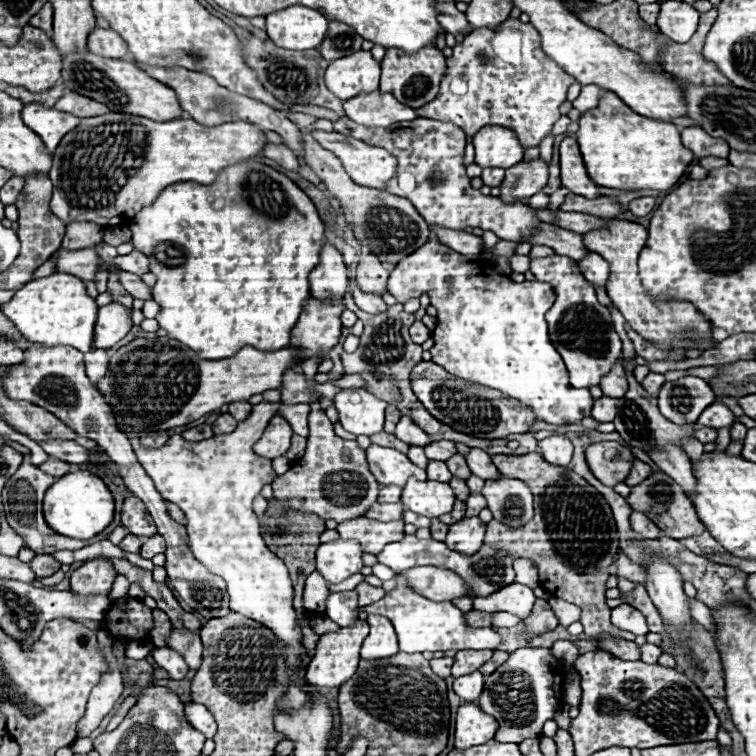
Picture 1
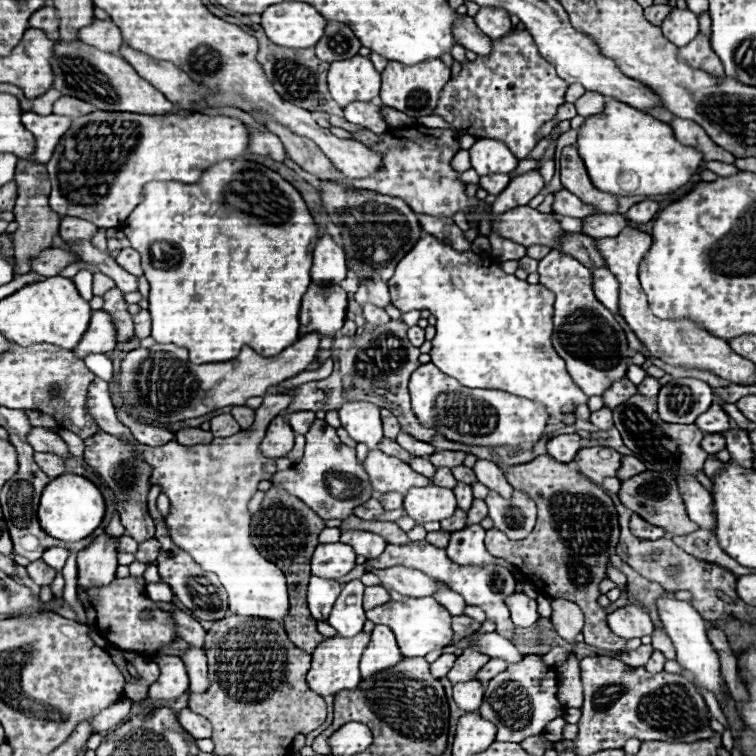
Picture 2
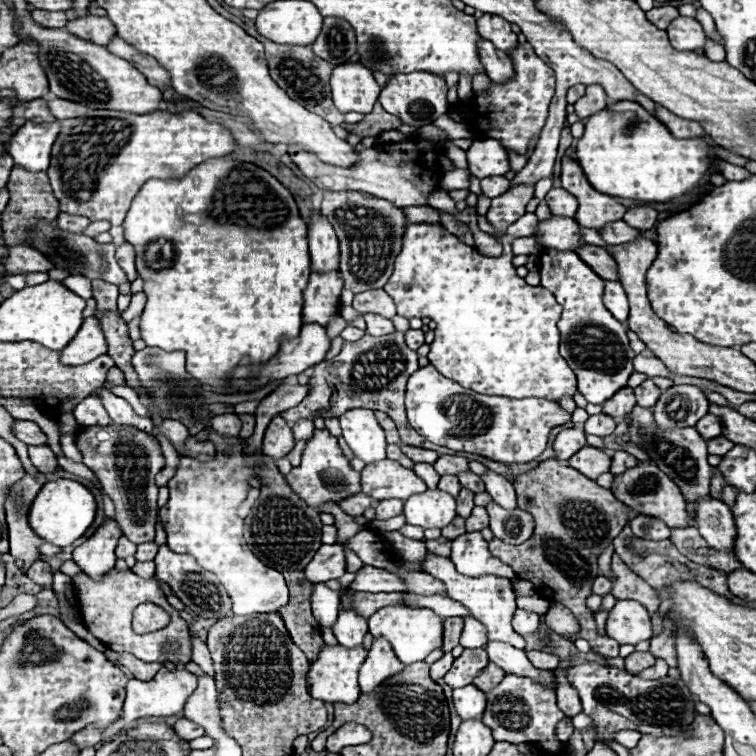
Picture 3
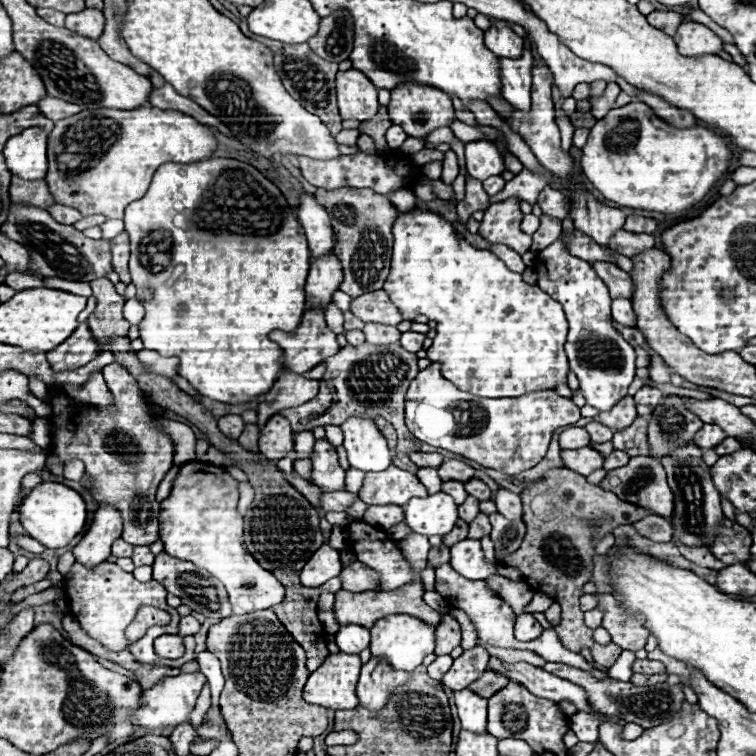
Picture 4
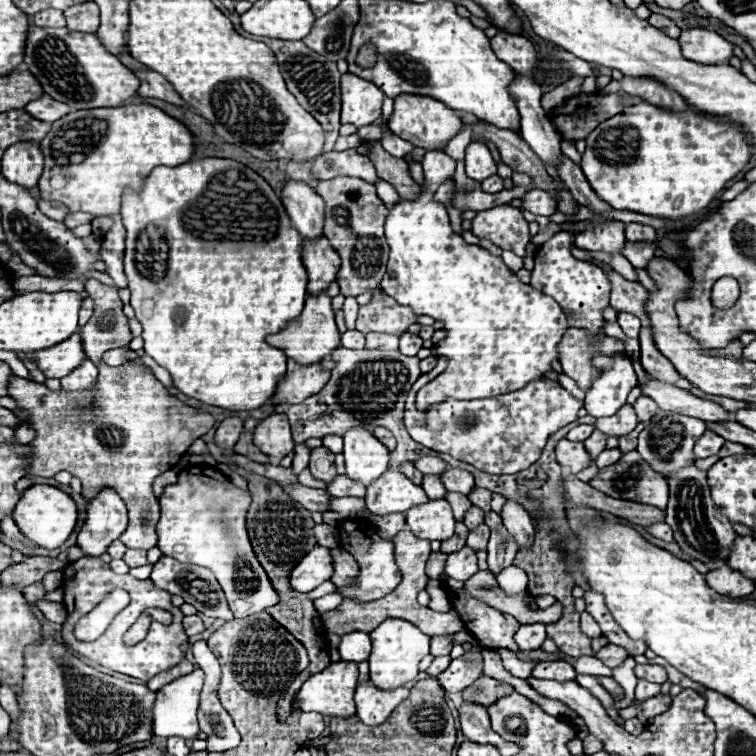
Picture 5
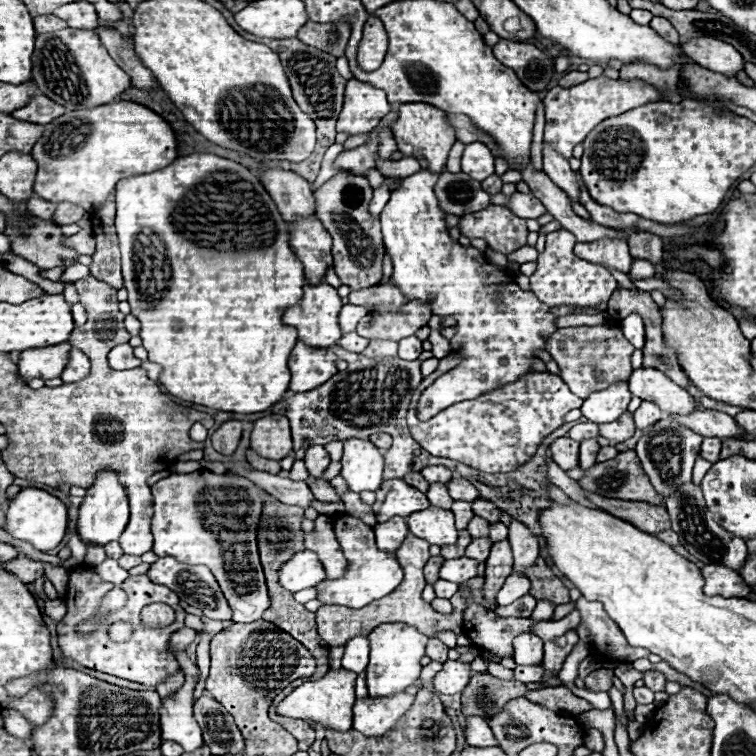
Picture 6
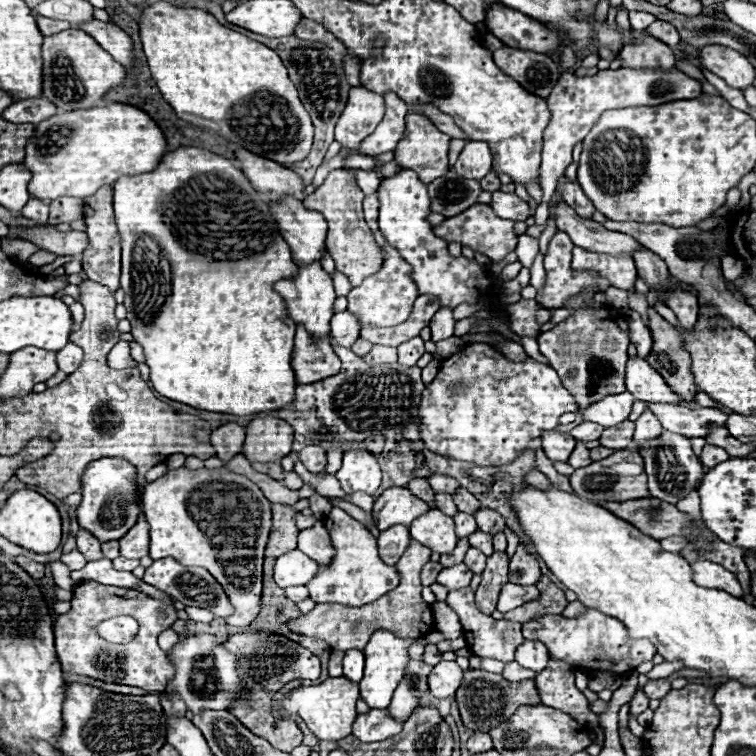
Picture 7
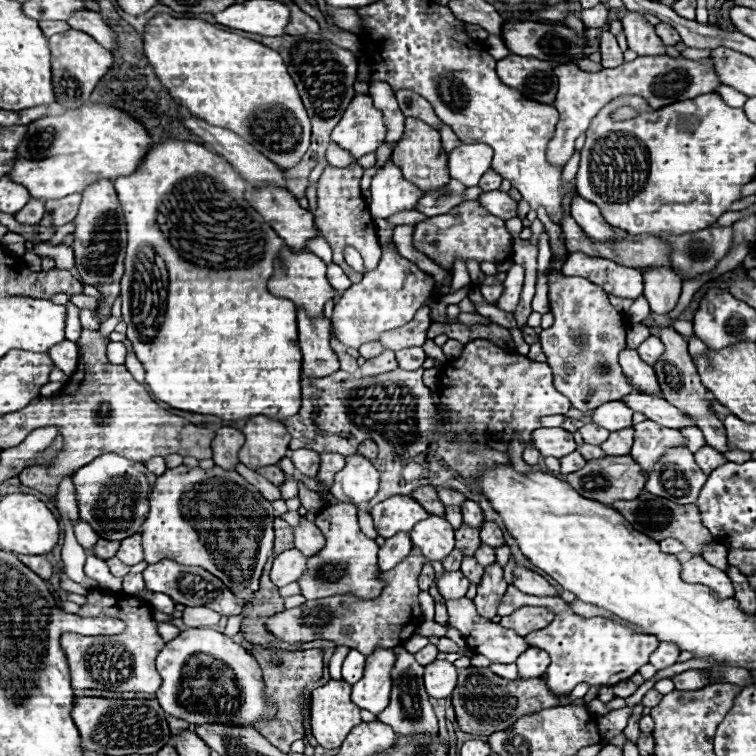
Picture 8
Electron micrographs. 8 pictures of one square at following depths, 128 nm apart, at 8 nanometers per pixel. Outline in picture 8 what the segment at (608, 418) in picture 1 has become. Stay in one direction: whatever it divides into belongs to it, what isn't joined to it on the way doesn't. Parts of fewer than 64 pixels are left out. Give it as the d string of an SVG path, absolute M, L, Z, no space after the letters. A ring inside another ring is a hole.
M572 452L570 456L562 458L560 464L562 464L562 470L560 470L560 472L562 472L562 474L570 474L570 472L576 472L576 470L584 468L586 460L584 460L584 456L582 456L580 452Z

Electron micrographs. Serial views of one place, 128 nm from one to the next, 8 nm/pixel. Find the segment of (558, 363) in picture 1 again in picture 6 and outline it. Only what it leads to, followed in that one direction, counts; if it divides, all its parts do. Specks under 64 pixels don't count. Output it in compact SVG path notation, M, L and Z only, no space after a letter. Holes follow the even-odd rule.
M420 170L418 174L404 178L402 184L392 192L388 204L384 206L380 214L382 222L382 236L386 244L386 252L392 260L392 284L406 296L406 300L420 300L426 302L432 308L432 314L436 316L454 316L454 314L466 314L470 318L460 318L456 322L456 334L452 338L452 350L460 352L464 360L452 368L450 372L442 374L434 384L430 384L420 400L418 400L418 418L430 420L436 416L442 408L448 408L450 404L472 400L474 396L492 392L494 388L502 388L506 384L512 384L514 380L526 376L532 372L532 364L538 360L536 352L546 350L546 340L558 330L554 314L550 314L550 306L542 304L534 292L524 292L514 284L514 278L506 274L504 268L488 262L484 258L484 252L474 246L462 246L456 240L450 238L444 216L438 208L438 198L434 196L434 184L438 182L442 172L426 172Z

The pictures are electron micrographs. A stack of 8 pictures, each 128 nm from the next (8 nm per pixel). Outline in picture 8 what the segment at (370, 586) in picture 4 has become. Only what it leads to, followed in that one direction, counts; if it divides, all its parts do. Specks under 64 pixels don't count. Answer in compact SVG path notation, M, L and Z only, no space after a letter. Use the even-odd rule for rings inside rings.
M302 520L302 524L294 526L294 546L304 556L308 556L308 558L316 556L324 548L324 544L326 544L324 536L322 536L322 532L314 524Z

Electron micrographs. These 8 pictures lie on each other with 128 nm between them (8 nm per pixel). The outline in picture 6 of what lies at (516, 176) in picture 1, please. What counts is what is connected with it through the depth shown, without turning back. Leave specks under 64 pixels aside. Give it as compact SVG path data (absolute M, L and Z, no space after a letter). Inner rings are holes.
M490 206L462 216L460 232L468 238L482 238L502 254L512 254L526 244L526 220L514 216L506 206Z

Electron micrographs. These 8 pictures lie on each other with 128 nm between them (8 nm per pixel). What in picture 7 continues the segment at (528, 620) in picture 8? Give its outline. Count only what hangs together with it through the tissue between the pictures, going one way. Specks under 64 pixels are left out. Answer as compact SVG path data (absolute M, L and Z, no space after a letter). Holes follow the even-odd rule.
M540 578L536 588L540 590L540 598L532 600L532 602L526 602L524 606L520 606L516 610L506 612L504 620L512 620L512 622L524 624L524 622L528 622L528 620L532 620L536 616L542 616L542 614L562 614L562 610L568 604L568 600L564 596L564 590L560 590L548 578Z

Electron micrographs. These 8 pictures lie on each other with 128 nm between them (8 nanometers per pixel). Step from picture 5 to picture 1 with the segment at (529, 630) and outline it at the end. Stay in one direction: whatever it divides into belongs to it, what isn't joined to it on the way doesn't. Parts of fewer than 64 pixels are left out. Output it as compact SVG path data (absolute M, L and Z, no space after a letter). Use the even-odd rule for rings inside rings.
M510 584L510 588L502 588L502 592L494 592L486 600L474 600L474 610L480 612L512 612L520 618L526 618L534 606L534 592L524 584Z

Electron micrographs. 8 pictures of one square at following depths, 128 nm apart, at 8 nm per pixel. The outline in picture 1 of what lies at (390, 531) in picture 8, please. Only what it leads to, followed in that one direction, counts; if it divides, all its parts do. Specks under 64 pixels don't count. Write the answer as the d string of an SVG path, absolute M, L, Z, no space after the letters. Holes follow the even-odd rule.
M370 444L366 448L366 458L368 458L370 472L376 476L380 484L404 486L410 476L416 476L418 480L426 480L426 470L412 464L406 454L394 448Z

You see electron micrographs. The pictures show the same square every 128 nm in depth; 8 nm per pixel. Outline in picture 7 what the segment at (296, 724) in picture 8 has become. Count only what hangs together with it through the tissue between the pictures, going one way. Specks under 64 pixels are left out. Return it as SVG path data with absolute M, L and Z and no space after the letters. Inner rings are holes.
M246 628L242 634L232 634L224 642L224 648L234 652L238 660L238 676L242 676L244 690L248 694L248 700L242 704L234 704L230 712L256 736L262 736L268 740L274 748L282 752L292 752L302 742L302 732L298 730L296 722L292 720L280 720L272 716L272 696L290 680L316 680L320 676L320 660L300 644L288 640L282 634L272 634L266 630L254 630Z

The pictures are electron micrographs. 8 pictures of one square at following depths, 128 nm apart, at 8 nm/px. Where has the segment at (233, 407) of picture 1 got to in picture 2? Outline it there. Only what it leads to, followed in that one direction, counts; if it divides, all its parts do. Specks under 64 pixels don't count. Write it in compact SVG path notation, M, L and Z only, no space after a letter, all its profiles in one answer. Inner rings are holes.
M234 406L230 414L236 418L236 422L242 426L242 430L250 428L252 422L254 422L254 410L252 410L252 408L246 408L246 406Z

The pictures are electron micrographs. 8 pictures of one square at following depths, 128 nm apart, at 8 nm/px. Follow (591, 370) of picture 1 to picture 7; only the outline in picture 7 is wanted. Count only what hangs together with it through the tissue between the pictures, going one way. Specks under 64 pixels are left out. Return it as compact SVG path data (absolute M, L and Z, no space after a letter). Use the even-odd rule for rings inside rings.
M556 232L550 240L544 256L546 284L536 294L536 302L542 308L560 308L566 300L574 298L584 290L606 292L610 288L608 280L602 280L592 272L574 272L574 268L570 268L572 248L574 244L564 232ZM630 392L610 394L598 400L598 404L590 404L590 408L580 408L580 416L588 422L596 422L604 428L612 428L622 420L628 420L634 396Z

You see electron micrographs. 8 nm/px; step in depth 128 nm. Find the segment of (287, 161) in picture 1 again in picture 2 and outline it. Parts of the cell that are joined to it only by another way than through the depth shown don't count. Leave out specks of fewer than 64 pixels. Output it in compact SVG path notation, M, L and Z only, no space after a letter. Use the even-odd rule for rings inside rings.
M250 130L250 148L248 150L254 154L260 154L260 156L268 156L276 162L286 160L286 150L284 150L282 142L278 140L278 136L274 136L270 132Z

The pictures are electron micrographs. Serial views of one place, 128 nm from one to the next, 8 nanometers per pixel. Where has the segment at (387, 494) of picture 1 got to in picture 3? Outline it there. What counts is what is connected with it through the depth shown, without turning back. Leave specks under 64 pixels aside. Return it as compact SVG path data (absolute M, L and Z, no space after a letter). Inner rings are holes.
M382 500L376 504L376 518L378 520L394 518L394 516L402 514L402 506L404 506L402 500Z

